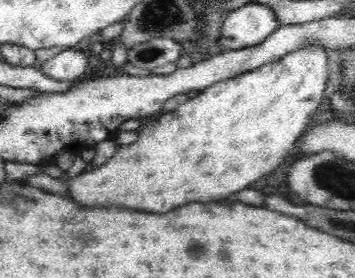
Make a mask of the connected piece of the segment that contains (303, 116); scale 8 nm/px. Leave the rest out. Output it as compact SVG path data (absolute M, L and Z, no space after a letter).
M308 44L278 61L209 86L174 111L162 112L158 121L142 129L136 142L120 145L116 155L102 167L74 176L68 181L70 197L76 197L80 205L128 205L130 209L164 213L190 201L216 201L242 191L264 173L274 174L284 163L282 159L294 153L292 147L308 131L332 74L333 64L326 48Z

